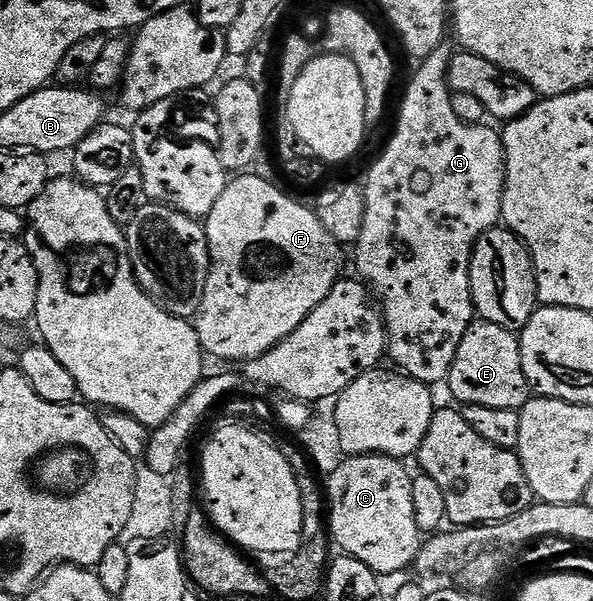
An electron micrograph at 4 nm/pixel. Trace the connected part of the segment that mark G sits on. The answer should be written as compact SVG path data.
M440 46L433 50L418 65L419 68L411 76L407 89L403 92L403 105L399 108L399 121L395 124L395 133L387 144L387 149L379 156L379 161L371 168L367 176L367 184L363 188L365 198L365 222L361 226L361 234L355 239L353 251L355 251L355 272L362 283L366 284L373 293L378 307L383 314L383 322L387 326L387 356L392 360L394 367L400 373L412 376L428 386L442 385L447 379L453 366L453 358L457 358L457 346L461 346L461 338L465 338L465 330L476 319L475 303L471 297L471 255L475 249L475 243L490 228L500 223L503 214L503 187L507 181L507 159L503 153L503 137L498 131L487 128L486 123L466 124L457 118L453 110L453 95L451 87L447 85L447 70L453 55L452 49Z

